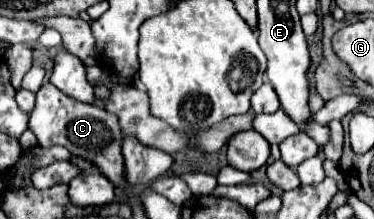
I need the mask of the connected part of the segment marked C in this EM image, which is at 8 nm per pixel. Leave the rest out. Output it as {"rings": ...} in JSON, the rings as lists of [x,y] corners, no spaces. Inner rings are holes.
{"rings":[[[45,83],[37,91],[37,105],[29,115],[29,129],[37,135],[39,145],[63,145],[71,155],[93,163],[117,189],[127,189],[123,177],[123,131],[115,113],[107,113],[103,103],[83,103],[61,93],[55,85]]]}

